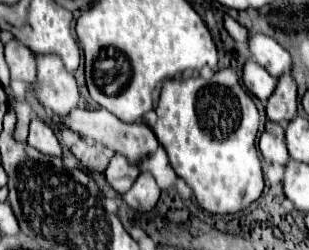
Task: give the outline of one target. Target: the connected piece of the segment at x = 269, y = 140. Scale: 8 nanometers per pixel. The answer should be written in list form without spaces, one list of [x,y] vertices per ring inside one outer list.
[[[267,121],[265,129],[261,133],[261,139],[259,139],[259,149],[261,149],[265,161],[285,167],[285,163],[289,161],[289,153],[285,147],[285,131],[279,123]]]

